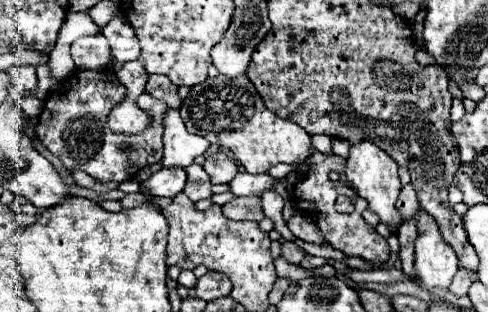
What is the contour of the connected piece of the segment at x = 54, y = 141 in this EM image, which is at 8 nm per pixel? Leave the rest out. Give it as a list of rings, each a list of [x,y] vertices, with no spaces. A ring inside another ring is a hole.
[[[77,71],[73,79],[63,85],[51,89],[49,97],[45,99],[43,113],[39,115],[37,123],[37,137],[41,143],[63,161],[69,171],[85,171],[97,181],[127,181],[137,175],[149,163],[163,161],[163,113],[167,105],[149,93],[139,97],[139,107],[143,111],[151,111],[151,127],[141,131],[139,135],[119,135],[107,127],[107,111],[125,99],[127,89],[117,79],[113,71]],[[131,143],[135,149],[131,153],[123,151],[121,147]]]

